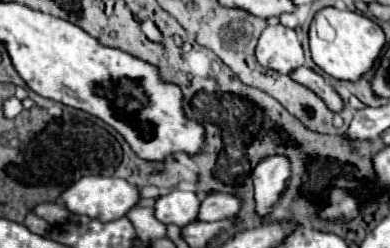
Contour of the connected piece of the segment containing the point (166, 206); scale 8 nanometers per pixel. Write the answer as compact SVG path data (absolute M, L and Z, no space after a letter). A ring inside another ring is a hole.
M172 189L172 191L156 197L154 217L166 225L174 223L178 227L184 227L184 225L196 221L198 207L200 207L200 199L196 193Z

